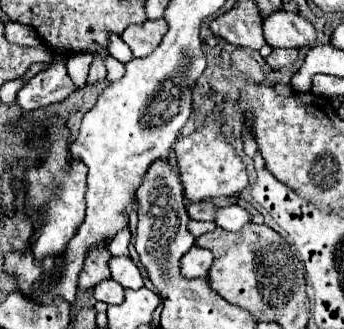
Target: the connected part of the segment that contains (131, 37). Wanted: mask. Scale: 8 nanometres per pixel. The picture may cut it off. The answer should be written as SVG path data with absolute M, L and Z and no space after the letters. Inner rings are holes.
M164 18L146 20L142 24L126 28L126 32L122 32L122 40L130 46L130 50L136 58L142 58L142 56L148 56L152 52L152 48L156 48L160 44L162 36L166 34L166 28L168 28L168 24Z

